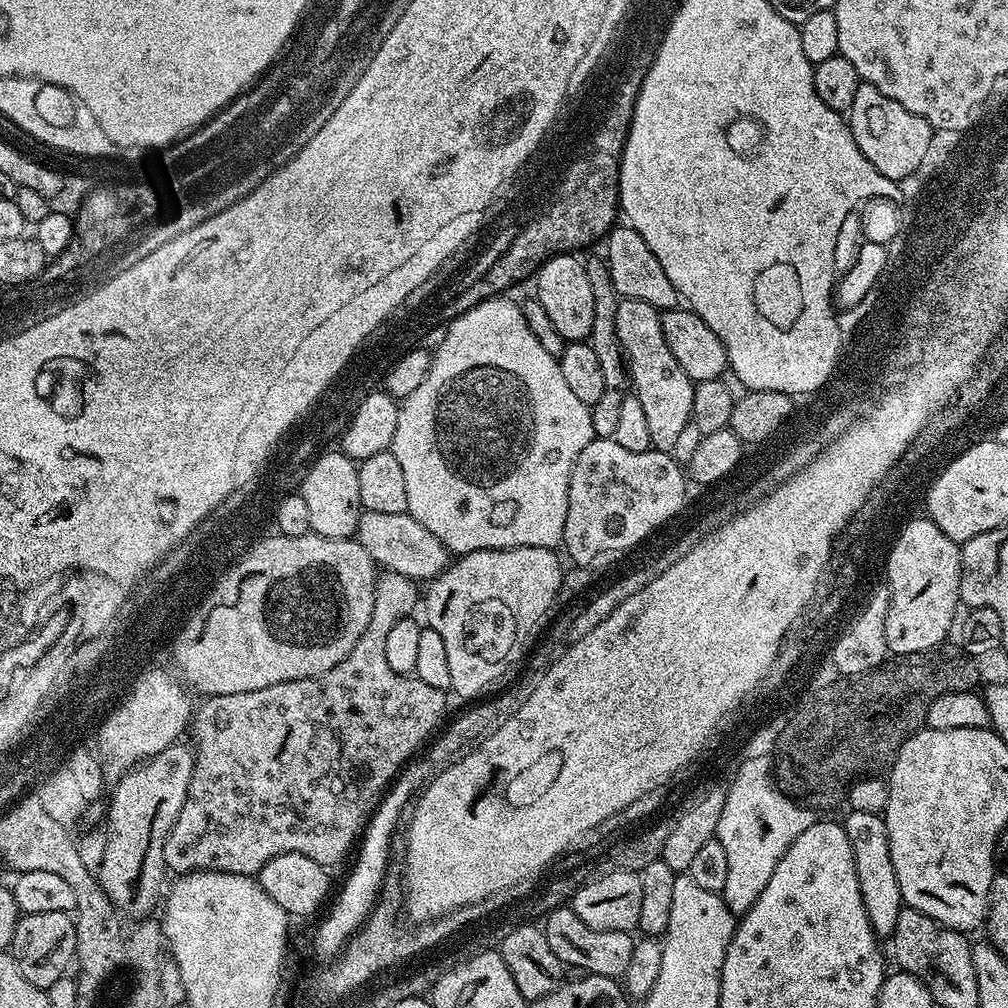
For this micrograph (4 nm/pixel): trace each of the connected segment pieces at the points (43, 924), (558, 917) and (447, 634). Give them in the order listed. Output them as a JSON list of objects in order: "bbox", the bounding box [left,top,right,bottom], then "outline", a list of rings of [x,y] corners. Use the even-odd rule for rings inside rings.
[{"bbox":[10,912,76,990],"outline":[[[66,912],[23,913],[14,926],[10,955],[18,970],[22,970],[22,978],[26,978],[26,982],[45,990],[54,986],[54,982],[65,979],[67,972],[64,971],[76,960],[75,919]]]},{"bbox":[542,906,636,978],"outline":[[[568,906],[553,907],[552,911],[543,917],[542,927],[546,934],[546,942],[550,942],[550,950],[554,950],[554,954],[558,954],[558,958],[569,969],[581,968],[579,971],[584,974],[620,978],[623,977],[626,966],[630,966],[630,954],[634,954],[636,945],[633,933],[618,930],[590,930],[590,926],[586,926],[586,922],[582,922],[582,918],[578,918],[578,914],[574,914]]]},{"bbox":[422,548,565,702],"outline":[[[491,548],[466,552],[453,559],[427,585],[428,593],[425,596],[423,593],[422,596],[423,619],[427,627],[438,630],[438,635],[446,645],[446,662],[450,666],[453,693],[457,692],[467,702],[475,701],[483,688],[490,687],[519,658],[528,635],[536,628],[536,623],[548,611],[553,611],[556,603],[556,595],[565,574],[556,554],[551,548]]]}]

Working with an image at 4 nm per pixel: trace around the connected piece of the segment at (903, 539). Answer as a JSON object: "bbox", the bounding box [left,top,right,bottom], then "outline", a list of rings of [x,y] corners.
{"bbox":[886,520,960,655],"outline":[[[911,520],[895,533],[887,549],[890,610],[886,614],[886,638],[889,653],[897,655],[941,647],[949,639],[948,631],[953,631],[960,604],[960,548],[938,530],[934,521]]]}

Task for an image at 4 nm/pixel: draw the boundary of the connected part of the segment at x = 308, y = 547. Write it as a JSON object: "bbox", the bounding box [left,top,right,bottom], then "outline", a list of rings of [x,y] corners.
{"bbox":[174,530,378,698],"outline":[[[310,530],[302,534],[299,540],[267,540],[267,543],[260,544],[252,556],[248,556],[240,564],[240,567],[228,572],[223,583],[220,583],[220,588],[216,588],[212,596],[208,596],[208,604],[204,604],[204,608],[200,608],[196,616],[192,616],[192,623],[189,623],[188,630],[179,635],[174,653],[179,675],[187,681],[193,693],[201,692],[201,697],[204,698],[222,694],[246,694],[250,690],[266,690],[266,686],[278,686],[279,684],[286,686],[295,680],[315,681],[325,676],[330,670],[334,670],[334,666],[338,666],[338,662],[342,662],[342,658],[346,658],[350,650],[354,650],[366,626],[370,626],[370,614],[374,614],[377,579],[378,566],[370,558],[370,554],[366,554],[366,546],[362,546],[354,538],[326,538]]]}

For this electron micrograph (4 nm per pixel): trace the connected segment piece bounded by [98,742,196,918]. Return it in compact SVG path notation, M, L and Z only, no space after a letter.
M177 742L154 754L149 760L141 760L136 767L115 781L113 788L116 789L108 804L108 828L104 832L105 853L98 879L109 901L113 905L121 904L116 906L131 917L151 917L156 899L157 904L161 899L162 889L165 887L164 876L166 877L166 838L174 822L178 822L178 814L182 814L195 761L193 749L189 745L187 748L184 742Z

